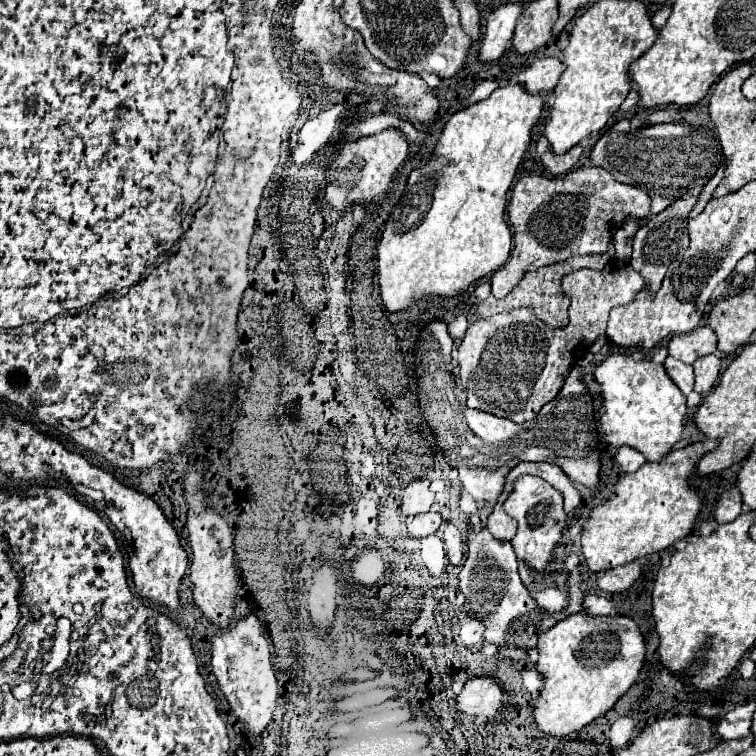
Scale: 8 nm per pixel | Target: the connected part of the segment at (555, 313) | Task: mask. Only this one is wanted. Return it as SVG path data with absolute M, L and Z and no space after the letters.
M609 241L609 251L605 251L605 255L585 255L585 257L573 257L573 259L565 259L565 263L551 263L551 265L545 265L545 267L539 267L535 271L529 271L521 279L521 283L511 289L507 293L507 297L503 299L495 299L493 295L489 295L485 301L479 301L479 305L475 307L475 313L479 319L487 319L487 317L493 317L501 311L513 311L513 309L531 309L535 313L537 319L541 319L549 329L559 329L559 327L565 327L569 323L569 317L567 317L567 307L569 307L569 299L563 295L561 291L561 277L563 275L569 275L569 273L575 273L583 267L593 267L595 271L603 269L609 261L613 261L615 257L615 241Z

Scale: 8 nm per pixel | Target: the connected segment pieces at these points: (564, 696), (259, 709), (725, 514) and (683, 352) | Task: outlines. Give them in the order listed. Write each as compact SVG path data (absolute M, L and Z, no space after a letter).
M587 613L569 615L557 625L553 625L549 631L541 633L537 649L539 649L537 671L543 673L545 685L535 705L535 721L541 731L557 737L579 731L597 717L605 715L615 705L615 701L637 681L641 667L645 663L645 637L639 625L625 615L617 617L591 617Z
M253 609L247 611L245 617L229 623L225 631L217 629L211 637L211 671L217 677L219 689L227 697L233 713L243 721L251 735L259 735L272 719L278 688L269 643Z
M737 487L727 489L715 509L715 519L717 523L729 523L733 519L737 519L743 513L743 503L741 503L741 493L737 491Z
M697 327L689 333L673 335L669 341L669 355L683 363L695 363L699 357L715 353L717 337L711 327Z

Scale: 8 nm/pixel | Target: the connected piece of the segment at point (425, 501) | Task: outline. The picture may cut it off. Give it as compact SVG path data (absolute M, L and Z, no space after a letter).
M417 479L419 489L409 489L405 487L403 497L401 497L401 509L405 515L419 515L423 511L427 511L427 507L433 505L433 497L435 493L429 489L429 481L427 479Z

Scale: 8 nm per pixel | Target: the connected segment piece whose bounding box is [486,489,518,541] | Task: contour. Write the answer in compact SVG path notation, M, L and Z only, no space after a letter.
M511 489L503 491L503 495L499 497L497 505L486 522L487 529L493 536L505 541L510 541L514 537L518 527L516 520L503 511L503 503L509 491Z

